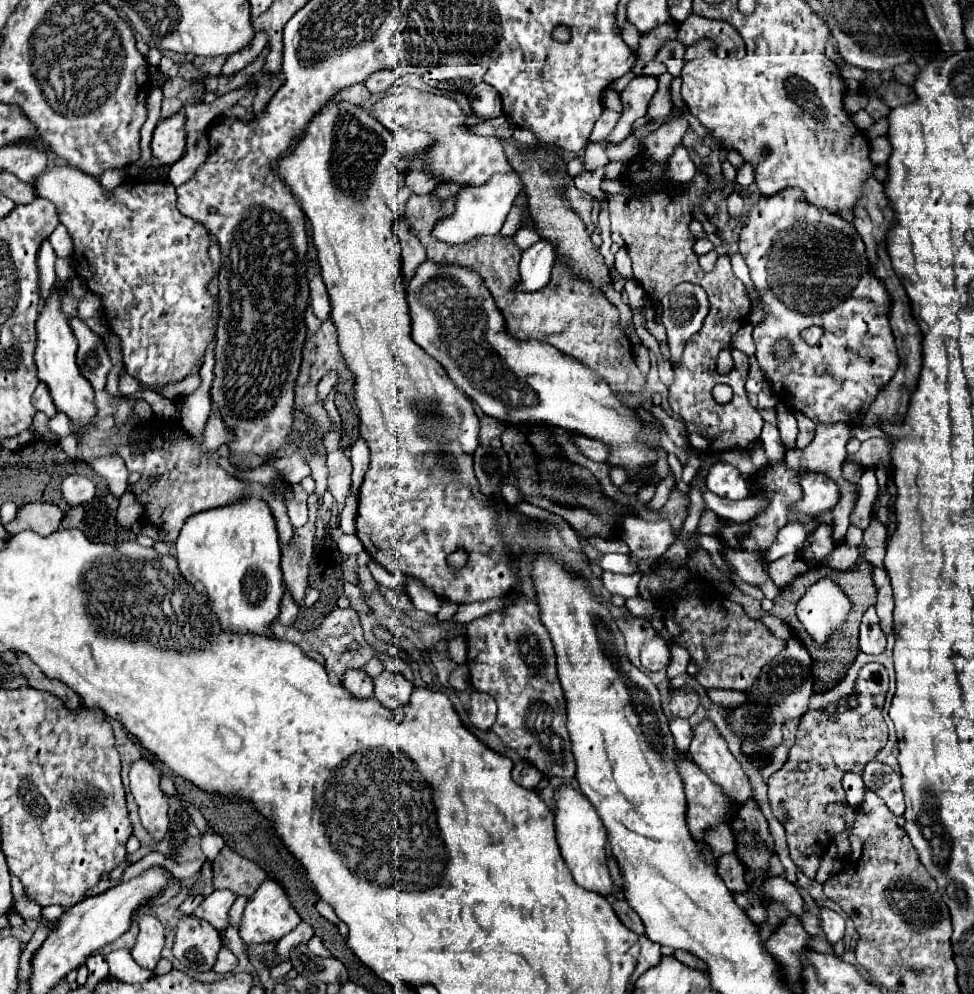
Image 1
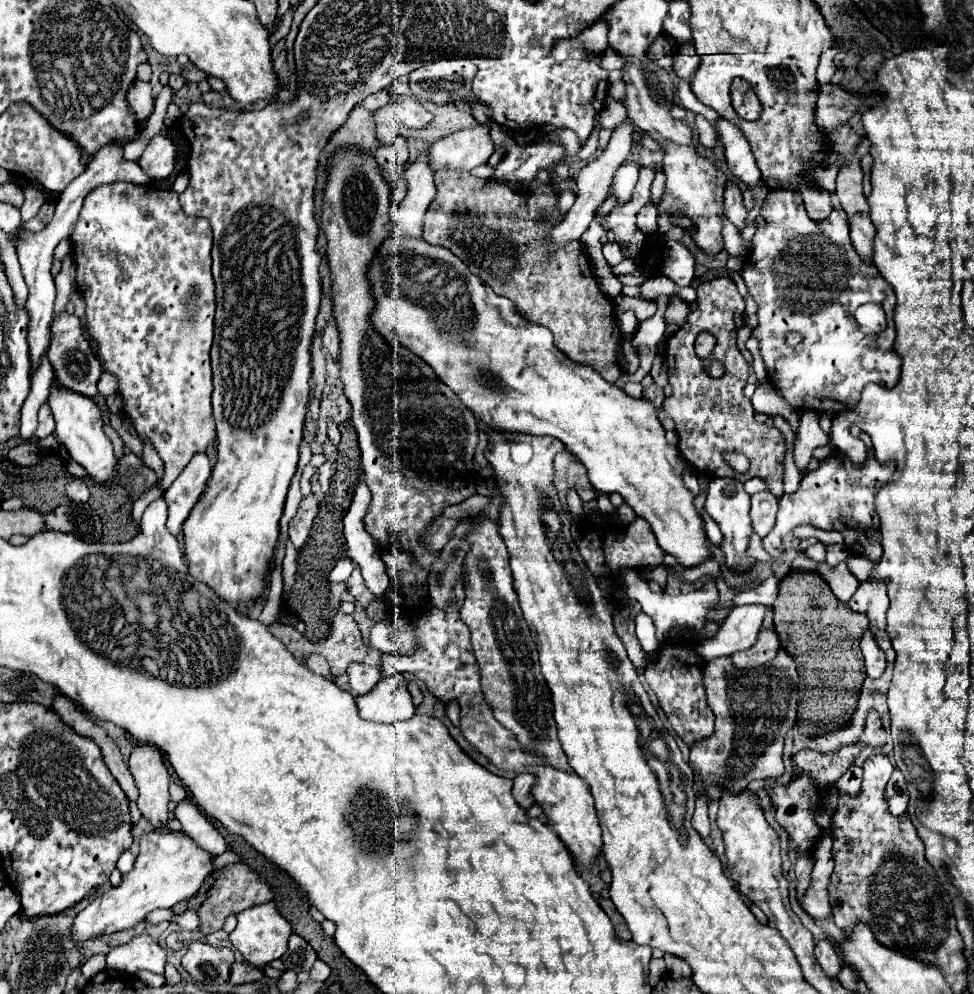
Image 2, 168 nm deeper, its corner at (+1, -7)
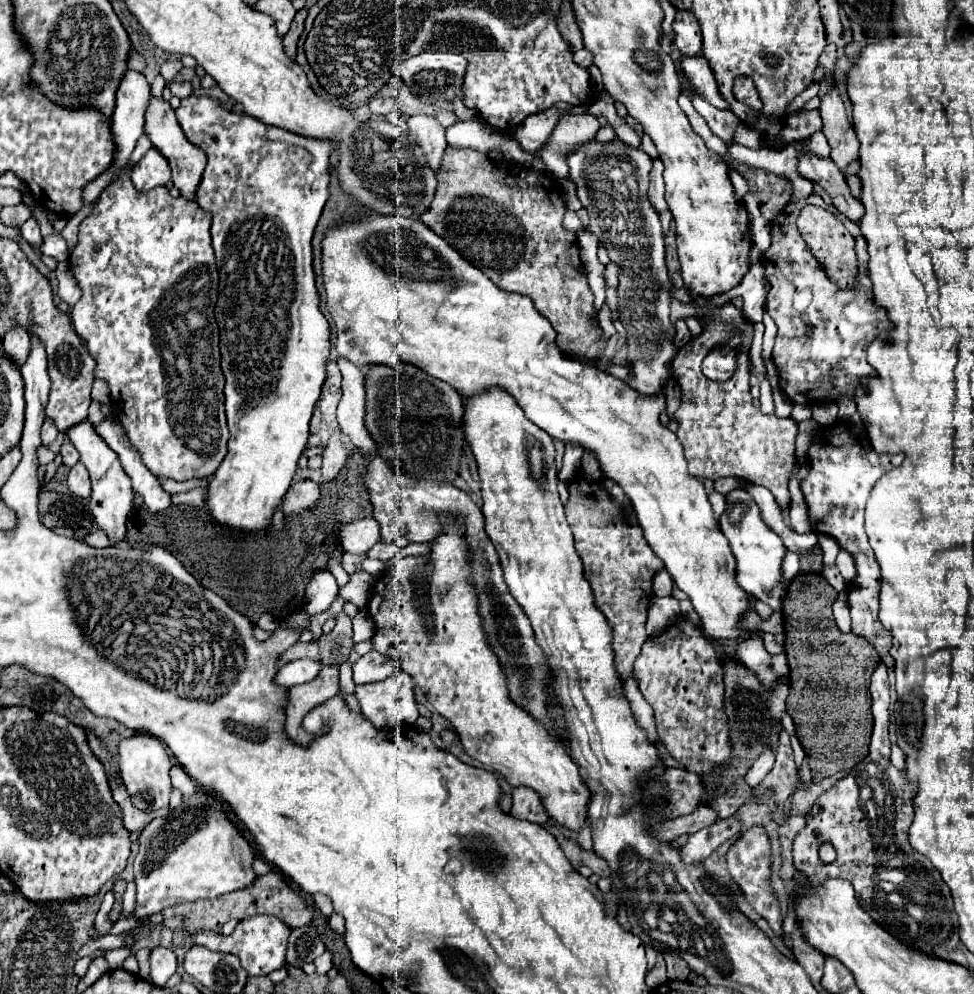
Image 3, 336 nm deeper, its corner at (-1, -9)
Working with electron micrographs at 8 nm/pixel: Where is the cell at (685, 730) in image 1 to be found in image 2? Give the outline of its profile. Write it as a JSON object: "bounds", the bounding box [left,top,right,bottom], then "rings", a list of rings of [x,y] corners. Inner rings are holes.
{"bounds":[692,798,710,838],"rings":[[[696,798],[696,812],[692,816],[692,826],[702,838],[710,836],[710,820],[708,820],[708,804],[706,804],[706,800]]]}

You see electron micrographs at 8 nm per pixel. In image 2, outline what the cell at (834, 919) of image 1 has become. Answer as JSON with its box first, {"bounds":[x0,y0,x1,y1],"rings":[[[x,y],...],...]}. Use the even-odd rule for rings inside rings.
{"bounds":[814,940,842,978],"rings":[[[820,940],[820,942],[816,944],[814,956],[816,956],[816,960],[820,962],[820,966],[824,968],[826,976],[838,978],[838,972],[840,972],[840,968],[842,968],[842,960],[840,960],[840,956],[838,956],[838,952],[836,952],[836,948],[834,948],[832,942]]]}

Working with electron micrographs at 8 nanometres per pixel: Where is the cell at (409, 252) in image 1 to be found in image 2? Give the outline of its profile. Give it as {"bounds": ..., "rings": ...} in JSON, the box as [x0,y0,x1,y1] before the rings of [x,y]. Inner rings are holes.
{"bounds":[390,150,436,236],"rings":[[[424,150],[406,170],[408,196],[406,200],[390,208],[392,234],[396,236],[422,236],[424,214],[430,202],[436,198],[434,174],[430,168],[430,154]]]}

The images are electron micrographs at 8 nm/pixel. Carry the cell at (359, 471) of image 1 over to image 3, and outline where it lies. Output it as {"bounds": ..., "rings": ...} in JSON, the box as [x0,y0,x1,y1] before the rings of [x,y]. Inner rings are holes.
{"bounds":[342,516,380,558],"rings":[[[372,516],[344,526],[342,534],[342,548],[360,558],[366,558],[370,548],[380,542],[380,526]]]}

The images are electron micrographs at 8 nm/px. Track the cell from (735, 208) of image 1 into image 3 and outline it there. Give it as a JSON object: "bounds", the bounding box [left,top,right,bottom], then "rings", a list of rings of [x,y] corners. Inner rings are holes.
{"bounds":[730,170,748,200],"rings":[[[730,170],[730,180],[732,180],[732,186],[734,186],[734,194],[738,200],[744,198],[744,194],[748,192],[748,182],[736,172],[736,170]]]}

